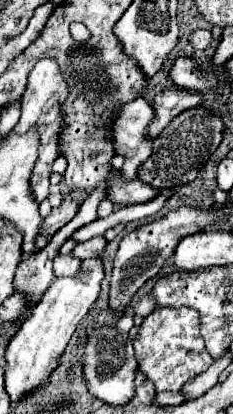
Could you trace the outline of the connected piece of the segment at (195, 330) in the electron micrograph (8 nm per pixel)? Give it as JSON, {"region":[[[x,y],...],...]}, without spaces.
{"region":[[[158,306],[142,324],[134,340],[138,370],[154,382],[156,392],[182,390],[186,382],[202,374],[214,360],[200,336],[200,314],[194,308],[162,308]]]}

